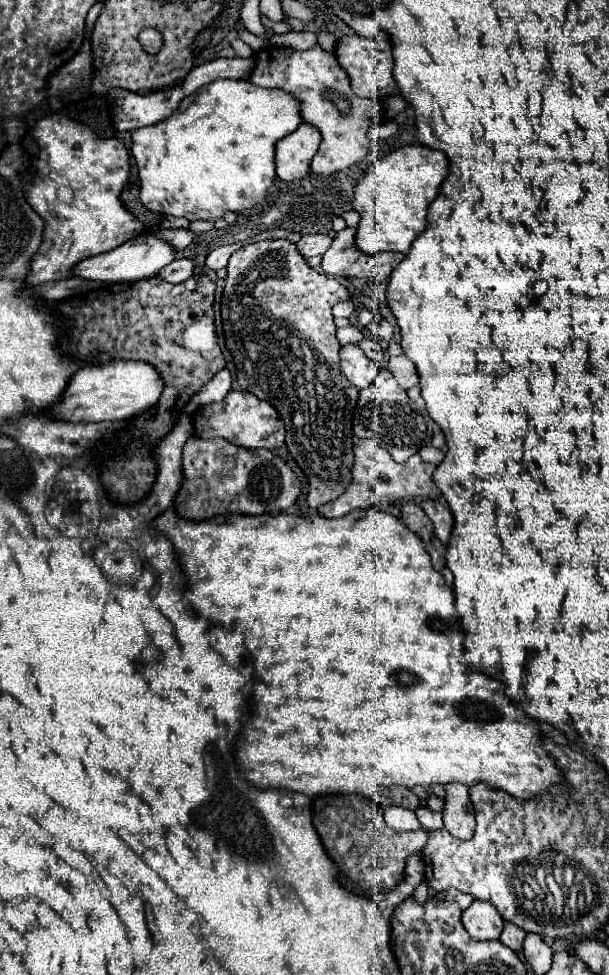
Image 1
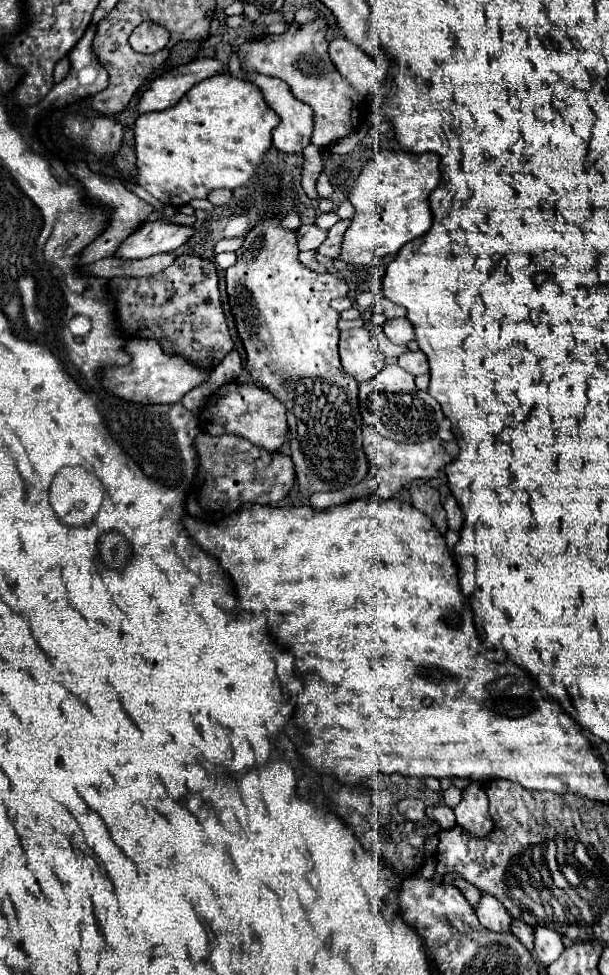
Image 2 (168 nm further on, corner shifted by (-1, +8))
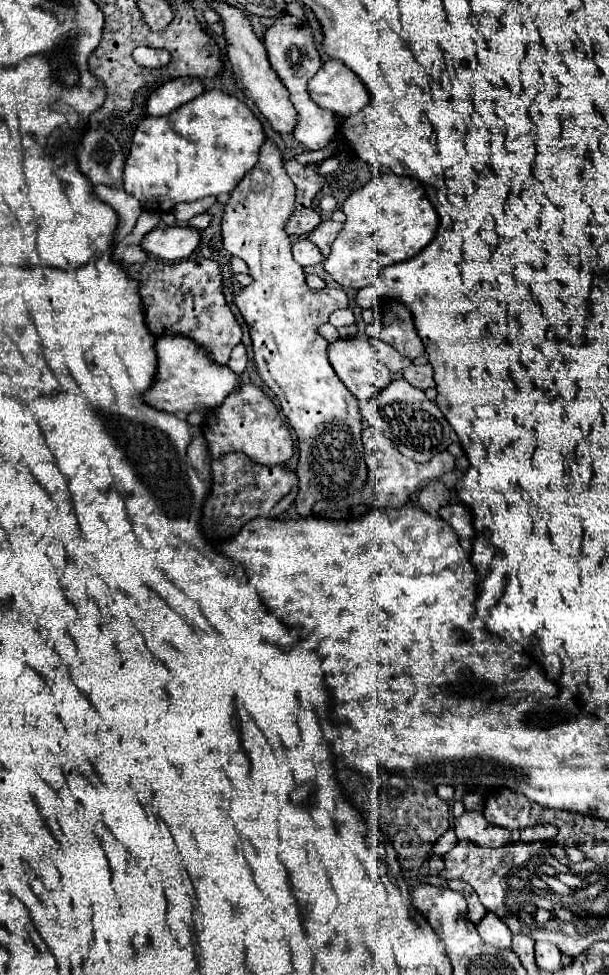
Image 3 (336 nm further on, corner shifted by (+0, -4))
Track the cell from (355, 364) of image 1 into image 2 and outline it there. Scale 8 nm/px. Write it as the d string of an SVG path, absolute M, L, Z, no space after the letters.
M366 327L350 329L340 333L340 359L346 373L350 373L358 383L372 379L380 369L384 369L384 355L370 349L370 333Z

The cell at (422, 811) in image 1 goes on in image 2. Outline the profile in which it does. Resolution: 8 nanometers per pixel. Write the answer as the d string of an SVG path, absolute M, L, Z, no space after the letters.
M442 803L436 805L436 807L428 807L428 809L426 809L426 817L428 817L430 821L438 823L442 829L450 829L452 825L456 825L456 817L454 817L452 809L446 807L446 805L442 805Z

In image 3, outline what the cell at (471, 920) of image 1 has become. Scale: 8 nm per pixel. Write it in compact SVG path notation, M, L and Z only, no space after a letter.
M487 913L483 917L483 921L477 925L477 931L485 943L499 947L499 949L511 949L511 937L513 935L497 915Z

